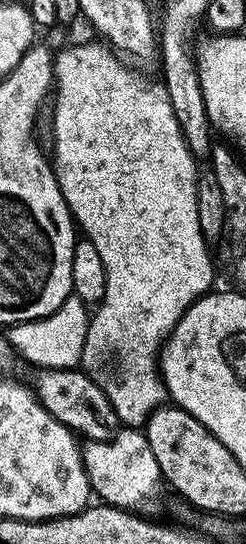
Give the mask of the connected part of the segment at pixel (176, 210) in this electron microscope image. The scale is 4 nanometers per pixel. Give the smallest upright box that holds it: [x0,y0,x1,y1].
[53,42,215,428]

